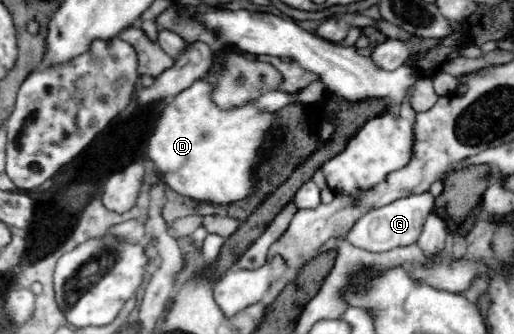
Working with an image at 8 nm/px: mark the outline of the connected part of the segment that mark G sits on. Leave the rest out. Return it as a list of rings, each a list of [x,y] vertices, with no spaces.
[[[421,193],[421,195],[409,195],[405,199],[397,199],[379,209],[371,209],[353,225],[347,239],[355,247],[361,247],[365,251],[389,251],[399,245],[411,245],[419,239],[423,223],[425,223],[425,215],[429,215],[434,203],[435,197],[431,193]]]

